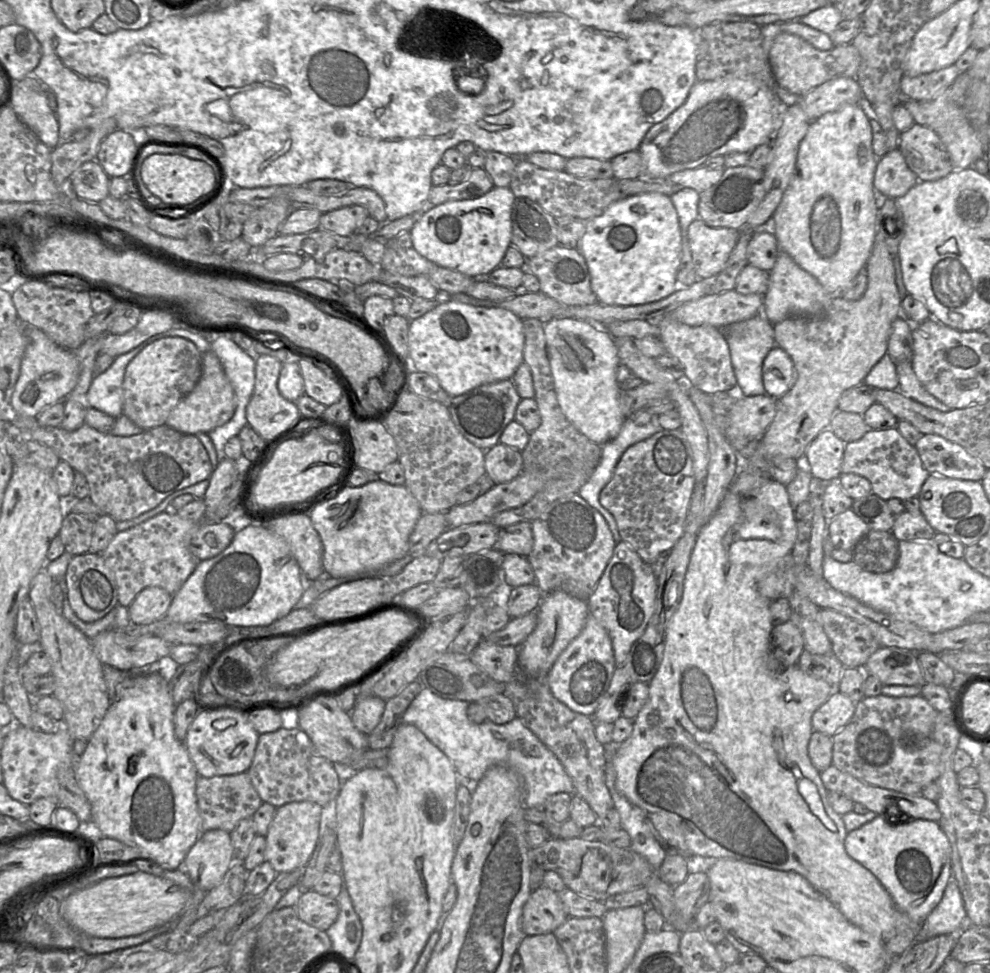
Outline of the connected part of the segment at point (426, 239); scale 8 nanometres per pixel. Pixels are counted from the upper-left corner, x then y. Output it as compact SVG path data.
M494 187L485 195L472 199L449 201L437 206L426 207L409 232L414 249L418 254L441 268L463 273L474 279L487 279L501 262L512 245L512 208L515 196L509 187Z

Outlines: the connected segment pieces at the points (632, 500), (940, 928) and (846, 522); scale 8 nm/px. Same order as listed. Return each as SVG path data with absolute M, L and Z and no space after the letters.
M663 429L624 452L599 500L613 515L622 540L652 565L681 538L695 485L692 451L686 436L680 429Z
M952 879L947 884L943 897L928 915L915 943L920 943L942 934L958 934L968 924L968 917L957 883Z
M852 509L836 516L828 523L827 529L833 545L831 557L842 563L853 559L854 547L870 531L868 525Z

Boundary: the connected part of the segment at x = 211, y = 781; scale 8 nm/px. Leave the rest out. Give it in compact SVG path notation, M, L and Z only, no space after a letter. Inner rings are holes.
M247 772L208 778L198 775L196 798L201 817L202 833L214 829L231 833L242 819L252 818L263 802L253 787Z

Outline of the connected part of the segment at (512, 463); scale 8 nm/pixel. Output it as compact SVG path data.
M501 442L485 451L484 459L486 474L495 485L512 481L523 470L521 452Z

